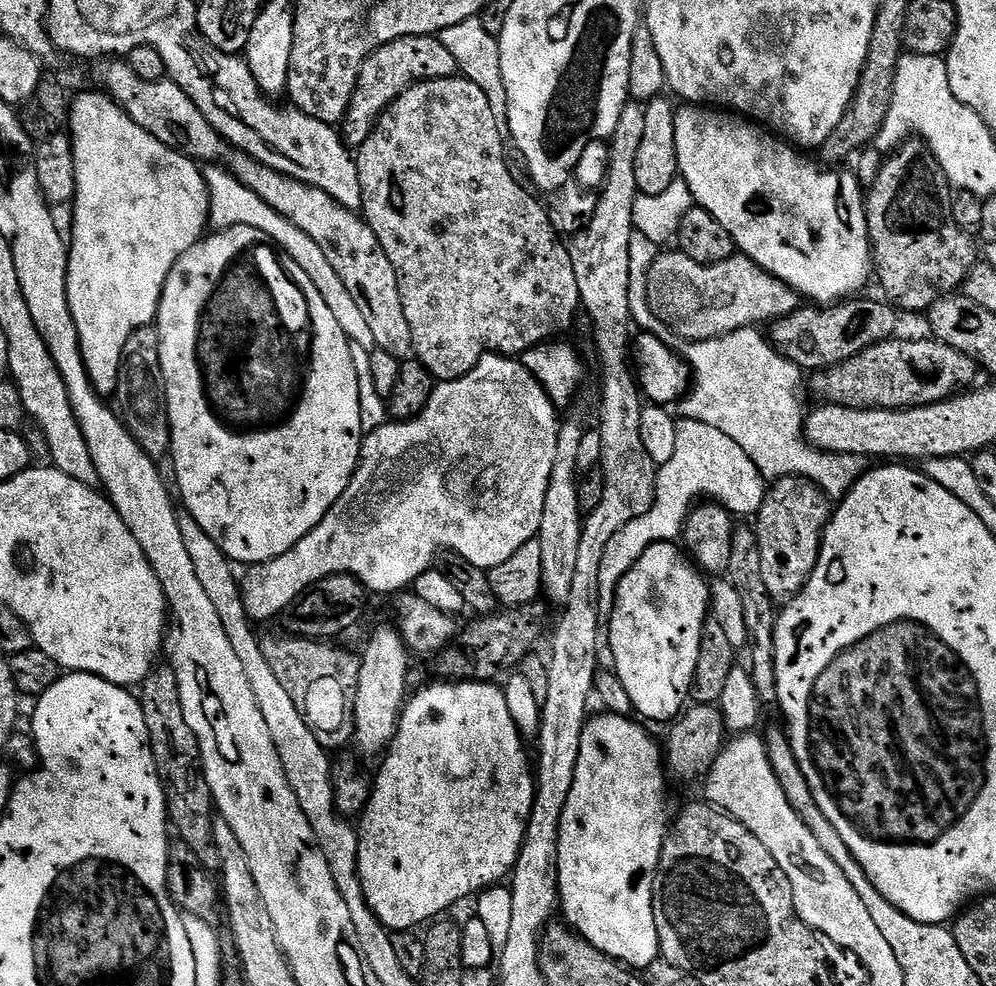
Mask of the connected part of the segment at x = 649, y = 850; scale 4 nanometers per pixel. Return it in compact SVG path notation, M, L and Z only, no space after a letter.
M593 715L582 730L574 786L570 786L570 798L566 798L566 810L562 812L558 834L558 904L562 912L564 908L567 927L589 940L599 952L633 969L648 968L661 959L654 918L654 882L666 835L666 768L662 763L661 745L659 748L652 741L643 723L635 724L634 719L627 716L603 715Z

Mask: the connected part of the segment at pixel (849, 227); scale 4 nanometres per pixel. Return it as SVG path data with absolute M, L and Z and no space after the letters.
M680 106L676 108L676 149L678 150L679 175L688 183L692 199L699 207L705 208L734 238L737 249L749 256L756 265L764 268L772 276L777 276L783 284L801 297L809 296L809 301L820 306L831 306L855 297L856 292L868 279L874 276L874 257L872 255L872 238L868 235L868 206L865 189L860 189L860 180L852 172L831 172L828 168L819 168L799 156L801 153L787 139L765 130L759 123L724 110L713 110L708 106Z

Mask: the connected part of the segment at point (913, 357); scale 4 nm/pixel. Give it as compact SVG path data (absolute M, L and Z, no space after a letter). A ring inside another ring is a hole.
M935 338L900 339L872 344L854 358L827 369L824 392L828 396L825 397L831 403L847 408L921 408L947 400L977 383L977 361L965 352L959 352L954 346Z

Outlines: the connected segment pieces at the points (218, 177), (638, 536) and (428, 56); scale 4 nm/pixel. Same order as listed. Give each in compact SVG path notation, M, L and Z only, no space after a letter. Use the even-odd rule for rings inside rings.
M219 163L207 165L203 169L203 174L204 180L208 183L211 227L223 230L234 226L254 226L254 230L262 230L262 234L270 234L270 238L274 238L280 247L290 253L294 262L298 262L298 266L302 266L302 270L306 270L306 274L310 274L314 286L318 286L322 298L326 298L326 306L330 306L334 318L338 318L338 326L342 326L349 341L358 346L366 346L368 352L377 351L374 330L370 330L370 325L366 322L366 317L362 314L362 309L358 306L354 294L350 294L350 290L346 290L342 278L338 276L338 270L334 270L334 266L330 264L330 258L326 256L322 246L318 242L314 242L314 238L310 238L310 234L303 232L278 210L274 210L264 202L254 190L244 186L238 178L232 176L232 173Z
M681 419L678 423L678 447L674 449L674 458L659 465L656 474L654 506L649 512L642 514L642 518L634 518L634 522L622 526L618 534L611 536L599 560L599 611L604 614L614 611L616 591L622 578L632 569L634 562L638 562L638 558L646 554L646 550L652 544L676 542L681 539L689 511L701 498L713 498L723 504L733 517L752 518L760 511L765 491L764 475L756 469L746 450L742 450L742 446L734 442L734 438L722 434L722 430L708 426L701 420Z
M407 36L382 46L377 52L370 54L360 67L356 90L342 121L343 143L349 149L359 150L376 129L381 116L407 88L421 84L424 80L447 80L455 77L457 72L454 54L450 54L450 50L446 50L446 46L442 46L436 36Z

